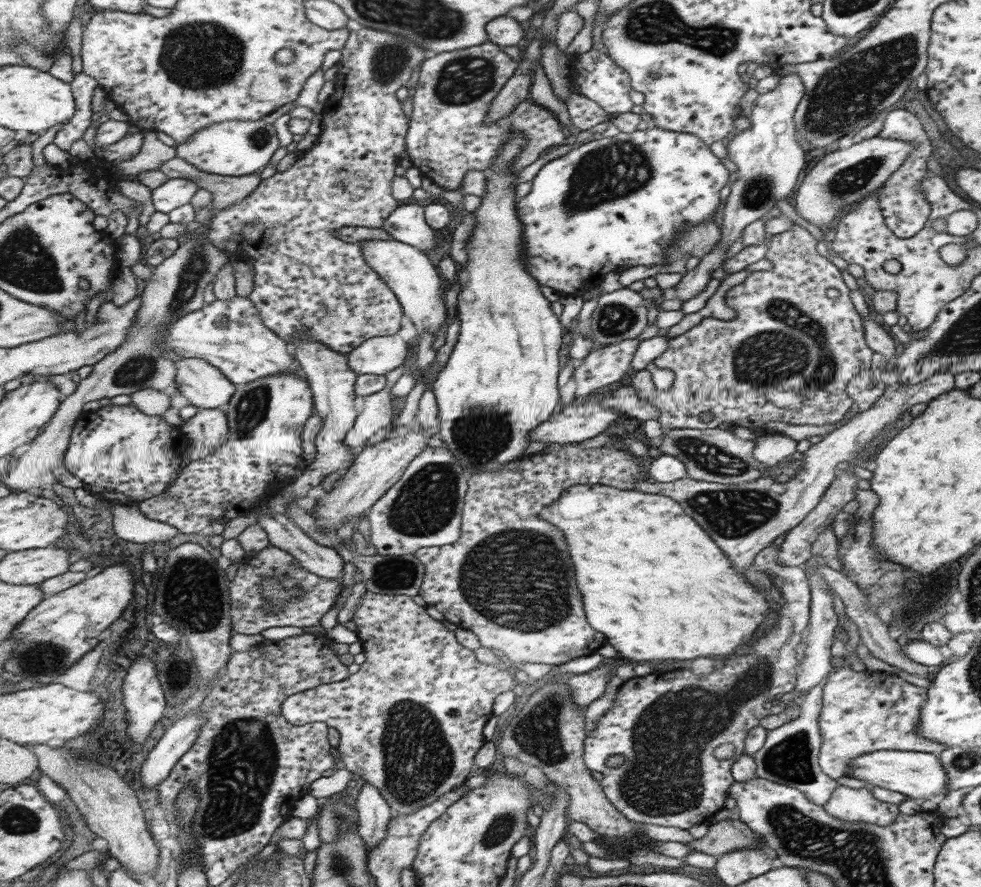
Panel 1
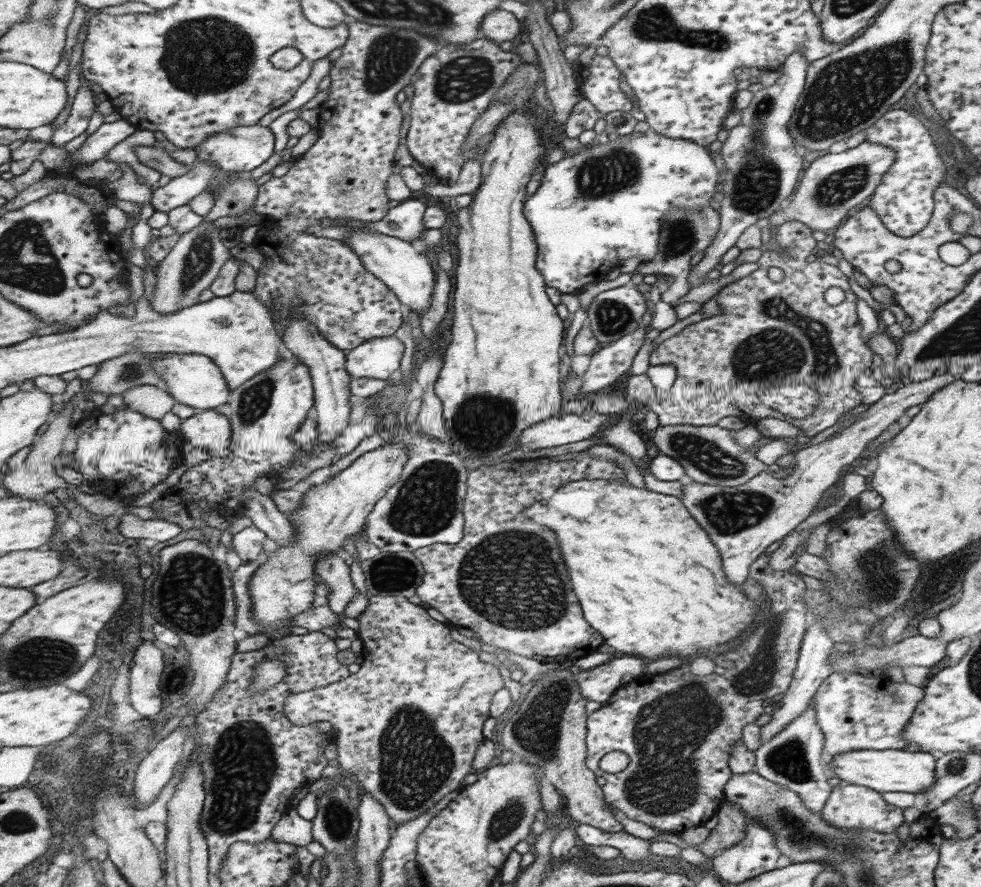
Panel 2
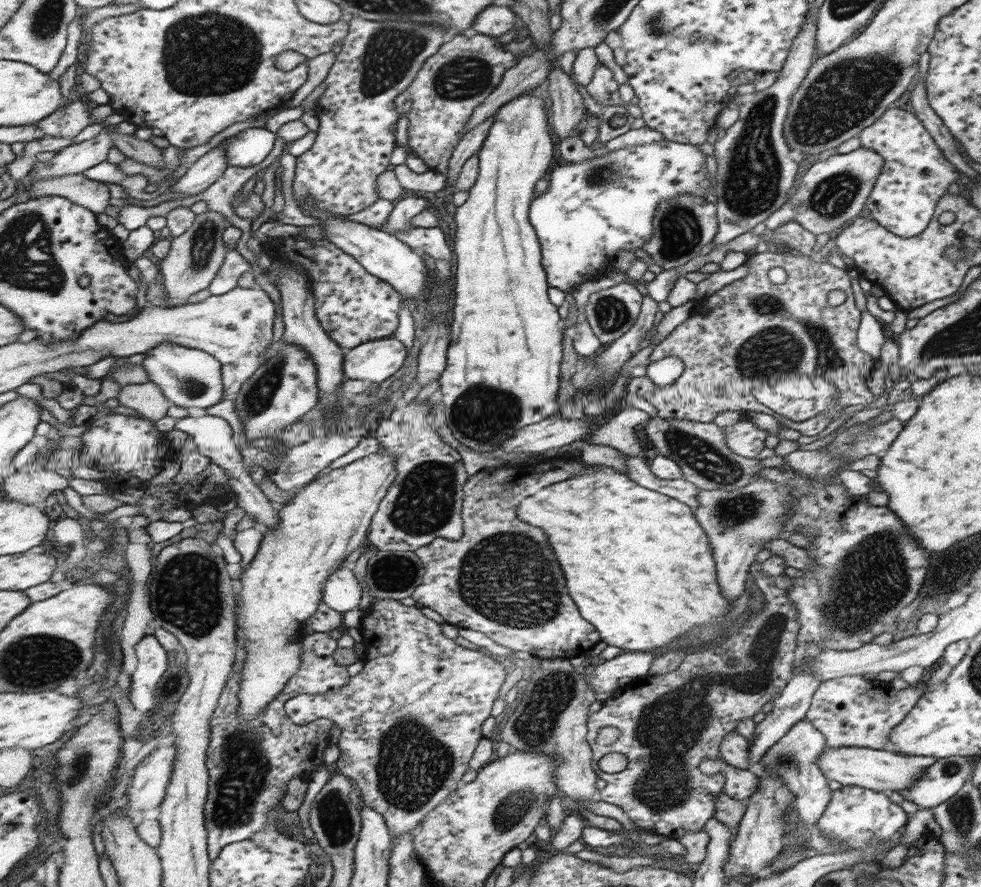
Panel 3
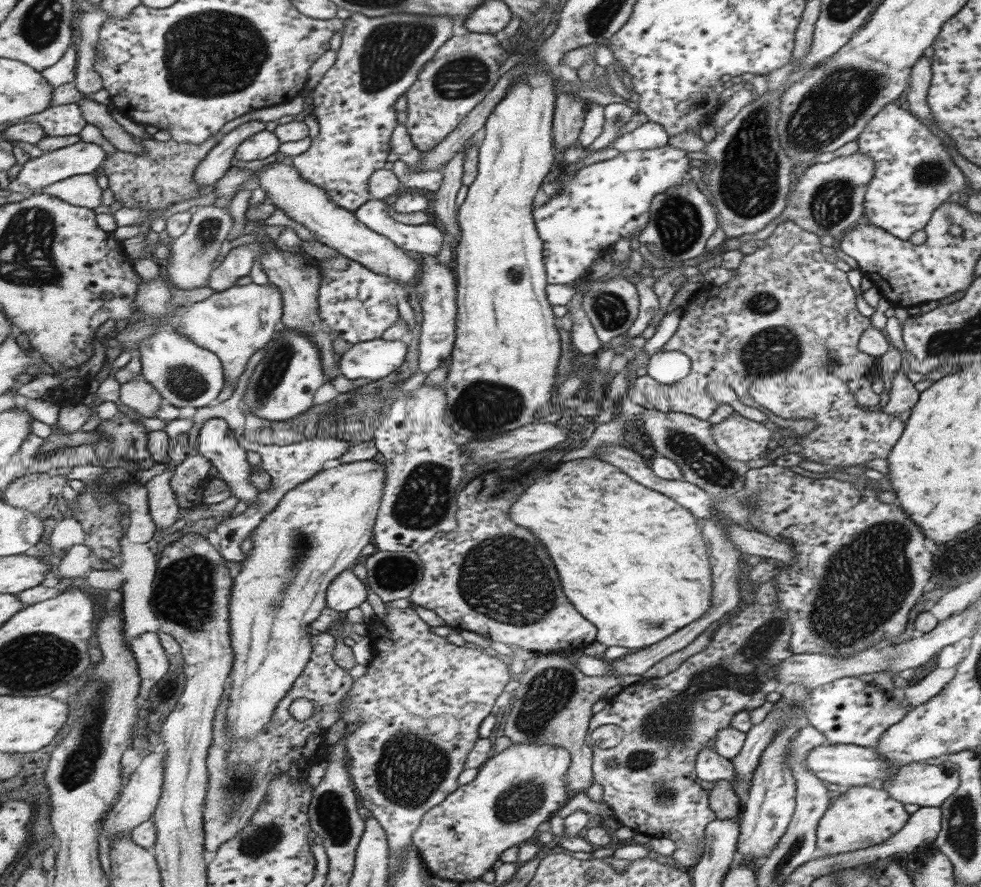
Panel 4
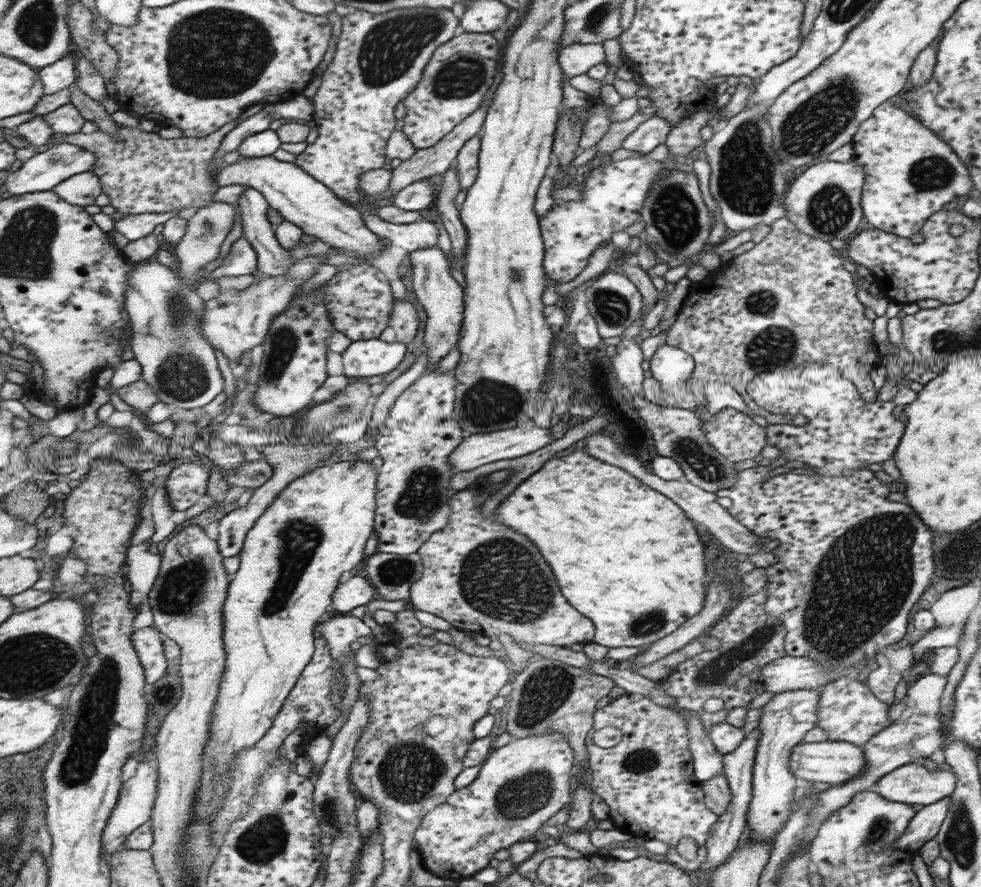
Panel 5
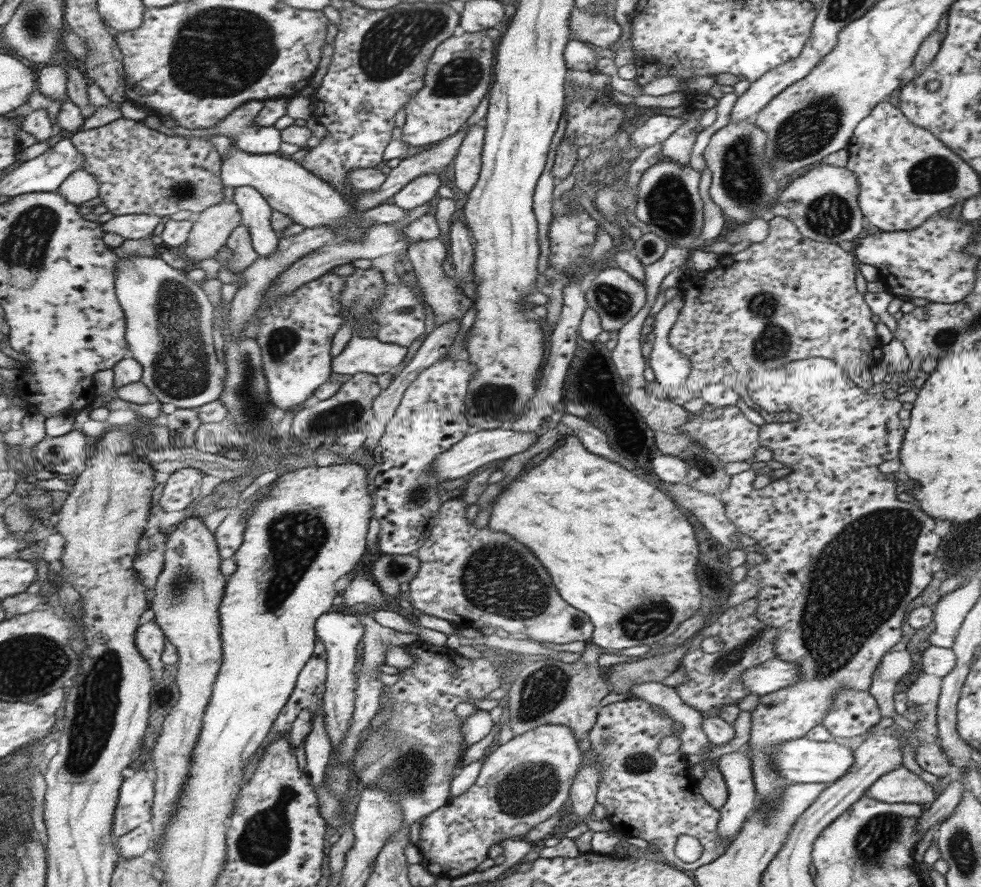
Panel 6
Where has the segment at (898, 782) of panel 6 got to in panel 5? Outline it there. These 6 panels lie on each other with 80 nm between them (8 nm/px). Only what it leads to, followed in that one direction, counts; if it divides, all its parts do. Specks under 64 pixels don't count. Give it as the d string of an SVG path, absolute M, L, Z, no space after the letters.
M911 762L878 778L874 792L890 802L925 806L949 797L955 783L956 776L946 766L933 772Z

